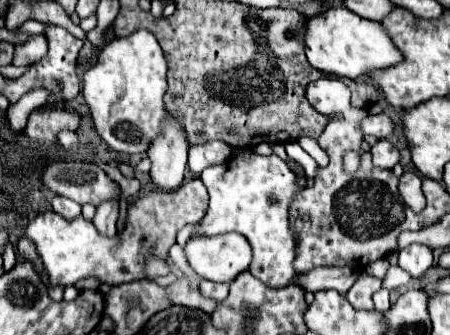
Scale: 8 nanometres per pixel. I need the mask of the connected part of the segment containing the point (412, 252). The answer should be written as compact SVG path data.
M413 243L399 253L399 267L411 273L411 277L421 277L433 265L433 249L423 243Z

